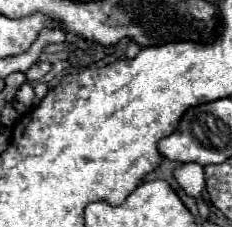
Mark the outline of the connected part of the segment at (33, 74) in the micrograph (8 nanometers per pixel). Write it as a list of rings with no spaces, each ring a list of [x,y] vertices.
[[[37,62],[35,66],[31,66],[31,68],[27,70],[25,76],[27,76],[29,82],[35,82],[35,80],[41,80],[49,70],[51,70],[51,64],[49,64],[49,62]]]

